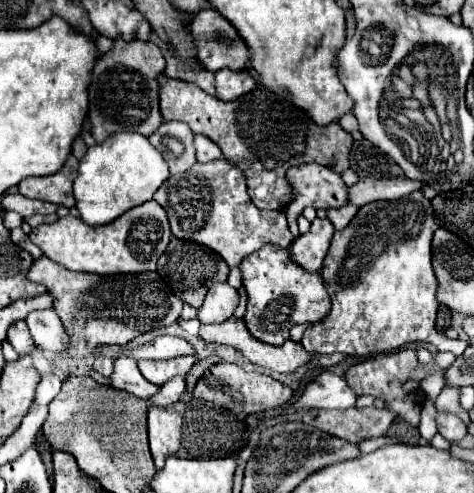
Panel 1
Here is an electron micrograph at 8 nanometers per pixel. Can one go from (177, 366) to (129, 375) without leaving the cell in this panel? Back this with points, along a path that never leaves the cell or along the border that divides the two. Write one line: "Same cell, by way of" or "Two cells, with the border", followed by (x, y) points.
Two cells, with the border (137, 360), (137, 366), (140, 370), (140, 373), (142, 373), (142, 375), (146, 379), (148, 379), (148, 381), (150, 381), (150, 383), (160, 386)

